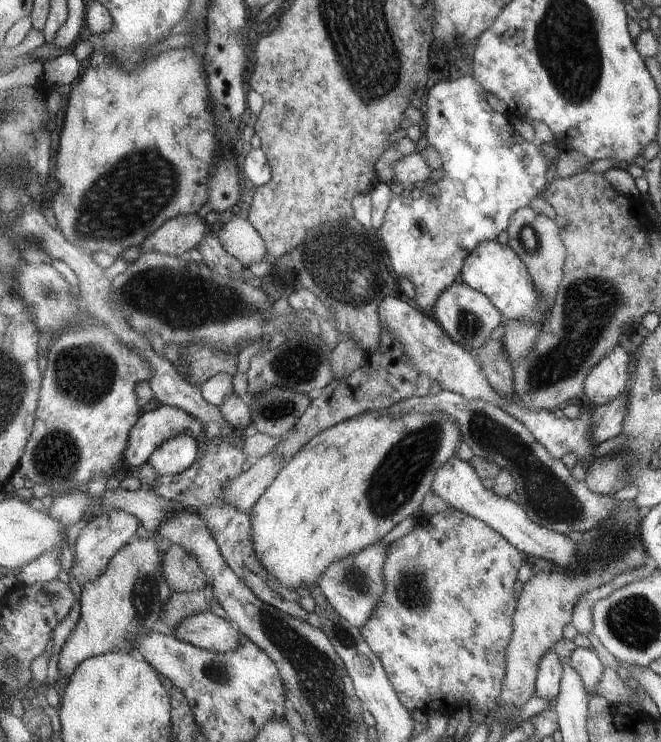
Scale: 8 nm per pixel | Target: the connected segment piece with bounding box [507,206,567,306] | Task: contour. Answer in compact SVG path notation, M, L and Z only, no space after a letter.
M527 206L527 208L521 208L521 210L515 212L515 216L511 220L511 226L507 230L509 246L515 248L517 256L521 256L521 260L527 264L529 274L533 276L535 288L541 292L541 296L545 298L545 302L549 306L553 306L557 288L561 286L563 264L565 264L565 256L567 256L565 244L563 244L561 234L559 234L559 226L555 226L555 224L557 222L553 222L551 218L547 218L547 216L543 216L543 214L535 212L535 210L531 210Z

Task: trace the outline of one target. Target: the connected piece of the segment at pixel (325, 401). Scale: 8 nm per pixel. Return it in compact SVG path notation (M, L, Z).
M383 328L379 350L369 352L363 366L357 372L349 374L347 378L333 380L325 390L321 390L317 396L313 396L311 408L305 412L303 418L299 418L299 422L285 436L281 436L285 440L271 454L281 456L283 464L289 464L321 432L325 432L345 420L363 416L365 412L385 410L385 408L397 406L401 402L407 402L417 394L417 388L421 386L421 382L423 382L421 370L417 370L415 364L411 362L409 354L405 352L405 344L391 330Z

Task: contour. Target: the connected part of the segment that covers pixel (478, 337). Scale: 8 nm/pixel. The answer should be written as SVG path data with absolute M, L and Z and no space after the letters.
M457 280L451 288L447 288L441 294L441 298L437 300L437 308L433 310L433 318L437 320L437 324L441 324L441 328L445 328L445 332L457 344L463 344L471 352L483 348L491 336L499 334L499 324L501 320L505 320L505 316L501 316L501 310L495 308L493 300L487 294L473 290L469 284L461 280Z

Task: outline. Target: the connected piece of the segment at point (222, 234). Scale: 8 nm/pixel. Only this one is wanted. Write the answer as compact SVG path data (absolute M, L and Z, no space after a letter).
M233 214L227 224L221 224L217 238L233 256L243 260L245 266L263 262L263 256L269 252L261 232L257 232L249 218L241 218L241 214Z

